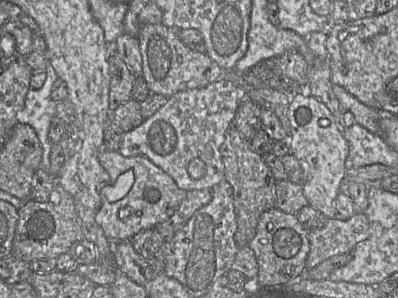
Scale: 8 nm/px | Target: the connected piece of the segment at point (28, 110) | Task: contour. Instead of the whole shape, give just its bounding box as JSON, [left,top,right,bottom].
[16,61,58,173]

